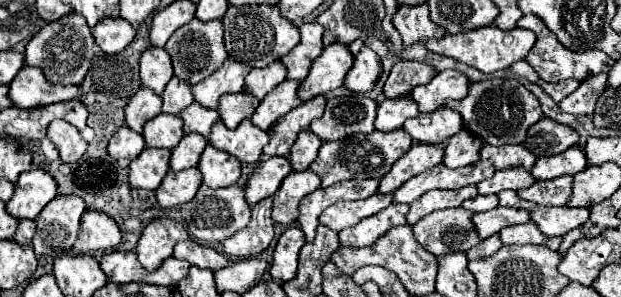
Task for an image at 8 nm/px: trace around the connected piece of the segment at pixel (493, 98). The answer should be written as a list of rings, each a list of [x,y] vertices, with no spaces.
[[[486,79],[470,85],[468,97],[462,101],[446,101],[446,107],[458,111],[464,127],[488,145],[524,143],[530,125],[542,119],[540,101],[516,79]]]

